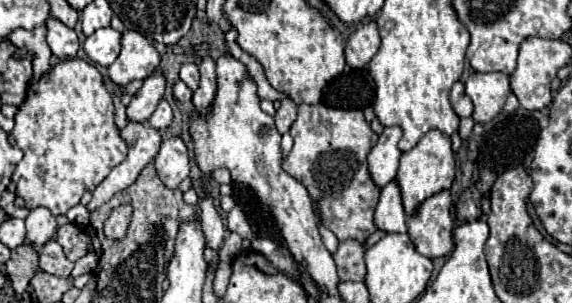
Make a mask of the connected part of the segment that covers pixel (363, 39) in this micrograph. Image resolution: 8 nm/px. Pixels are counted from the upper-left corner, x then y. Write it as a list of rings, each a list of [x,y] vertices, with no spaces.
[[[374,21],[360,23],[346,43],[344,55],[352,69],[364,69],[380,49],[380,35]]]

